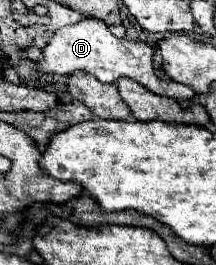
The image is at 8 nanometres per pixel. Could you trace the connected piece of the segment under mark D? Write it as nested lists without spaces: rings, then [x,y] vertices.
[[[84,18],[74,26],[64,26],[54,32],[48,46],[42,50],[44,58],[38,62],[38,70],[46,74],[72,74],[74,70],[86,70],[96,76],[100,82],[116,82],[118,78],[126,76],[142,84],[154,94],[176,98],[176,100],[190,100],[196,96],[194,88],[160,78],[154,70],[152,62],[152,46],[146,42],[132,42],[128,38],[114,38],[108,26],[100,18]]]

